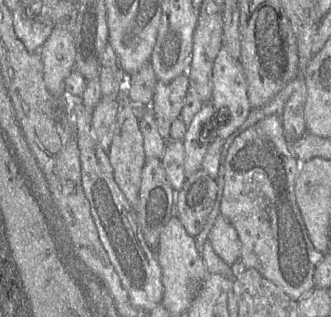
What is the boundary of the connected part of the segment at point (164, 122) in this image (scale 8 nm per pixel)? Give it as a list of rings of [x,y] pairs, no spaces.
[[[187,73],[179,75],[170,82],[157,81],[151,103],[156,122],[166,141],[170,140],[172,122],[180,117],[188,93]]]

